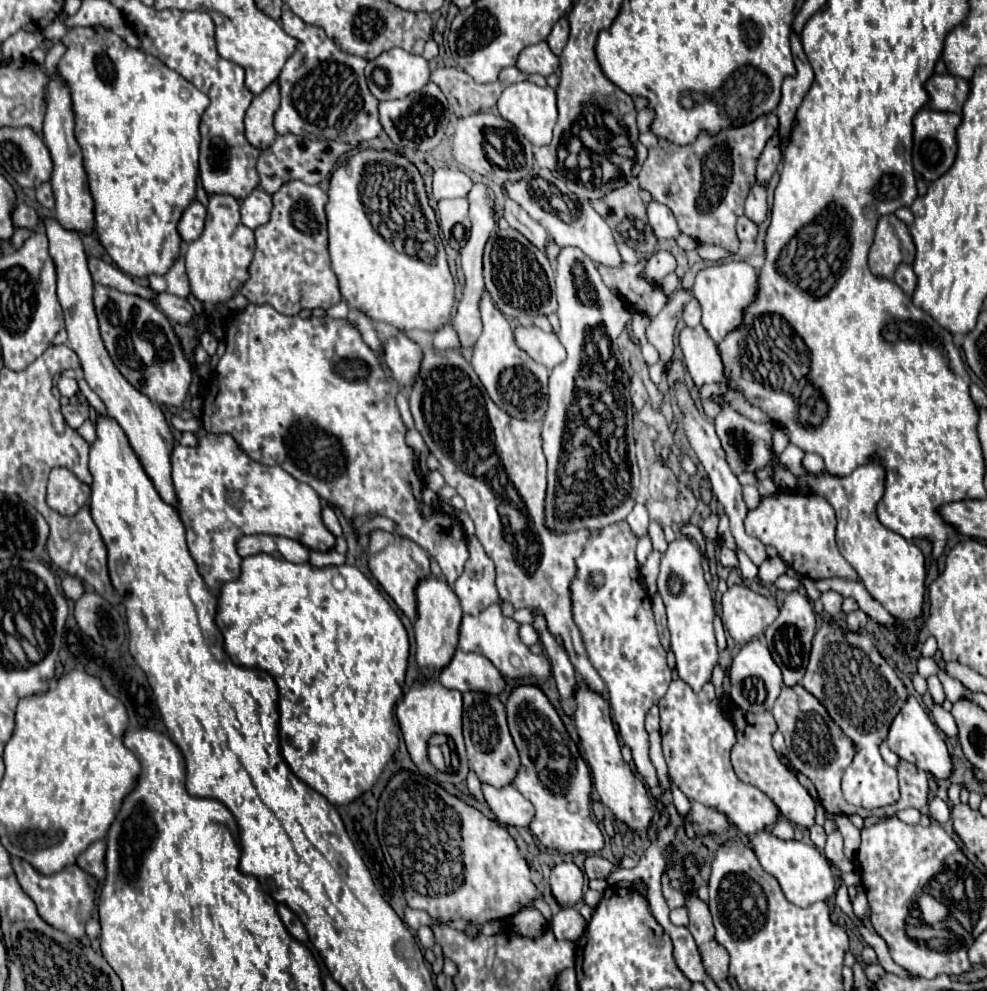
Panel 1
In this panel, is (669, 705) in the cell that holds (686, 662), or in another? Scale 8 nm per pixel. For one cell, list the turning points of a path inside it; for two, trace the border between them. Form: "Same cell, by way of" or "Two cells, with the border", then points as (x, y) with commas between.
Two cells, with the border (675, 675), (685, 681), (694, 692), (701, 691), (708, 682), (712, 682)

